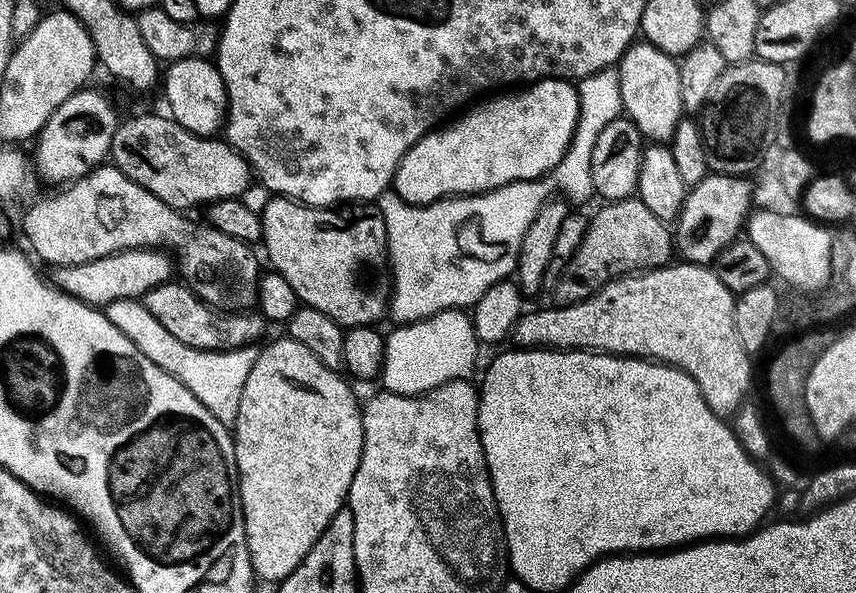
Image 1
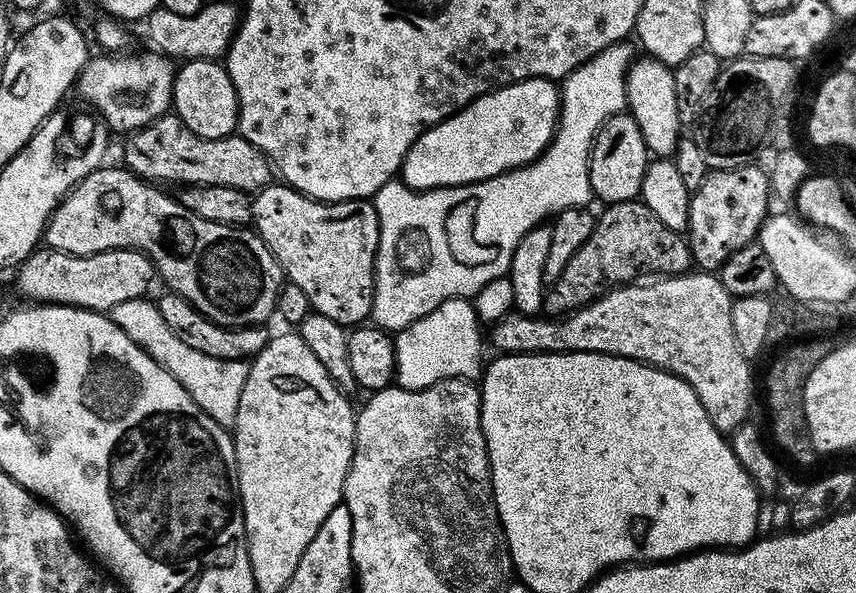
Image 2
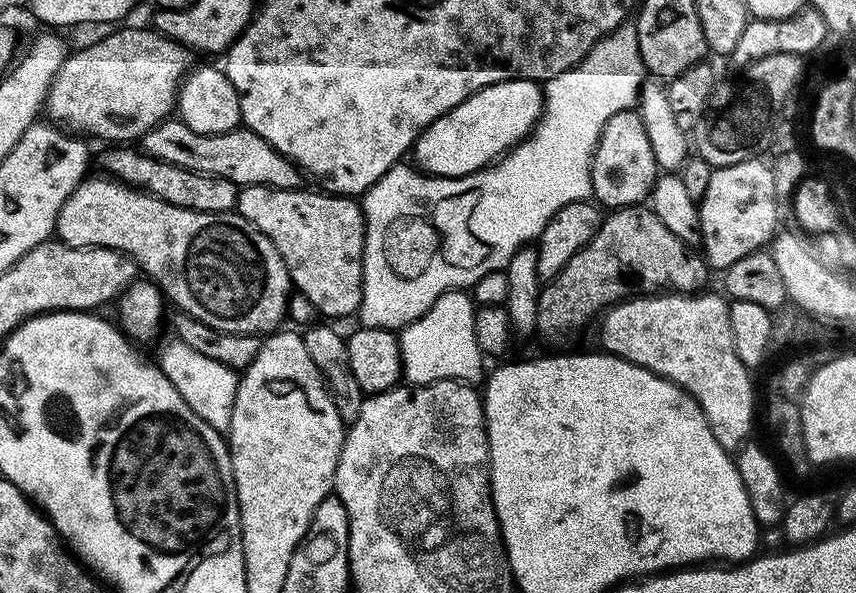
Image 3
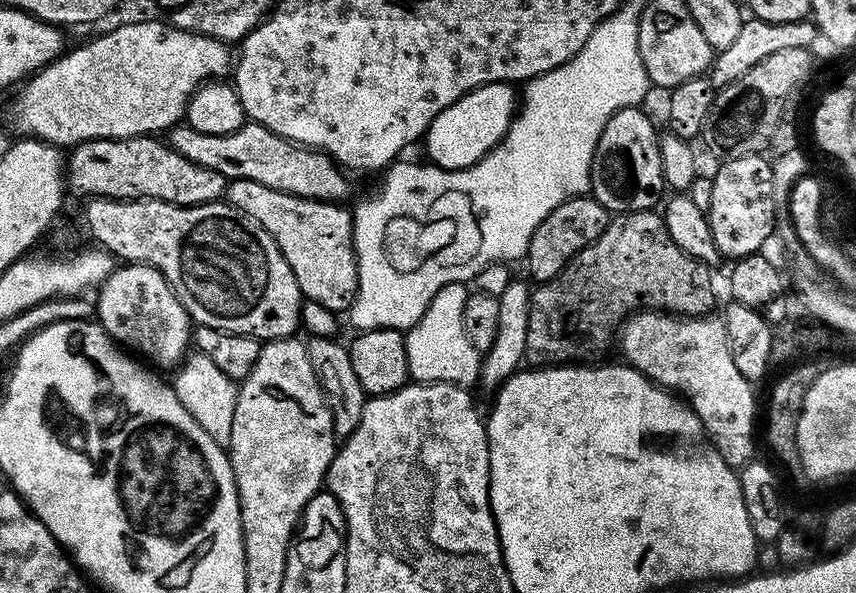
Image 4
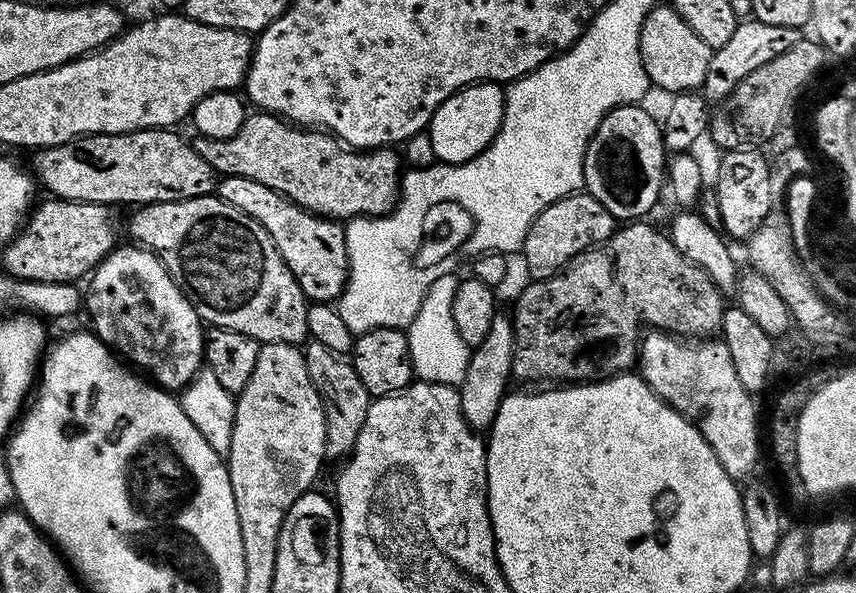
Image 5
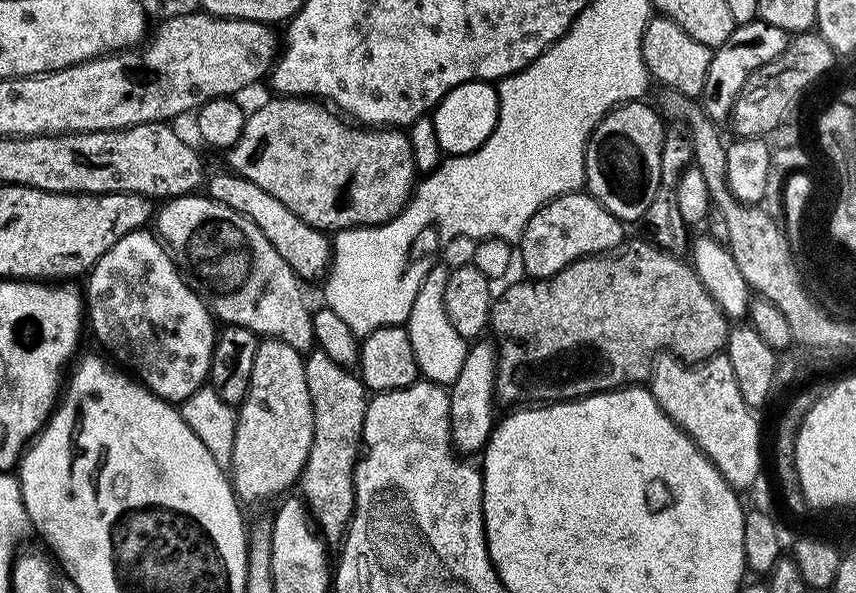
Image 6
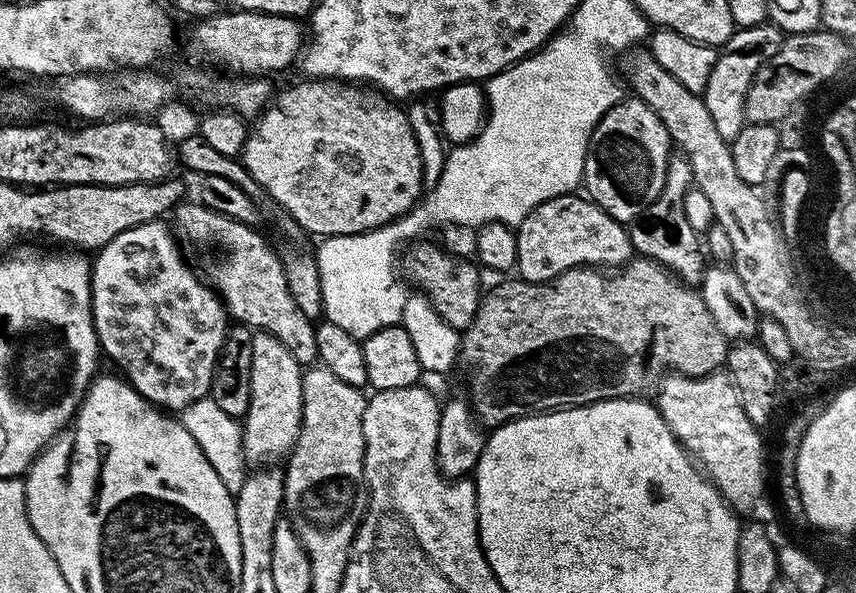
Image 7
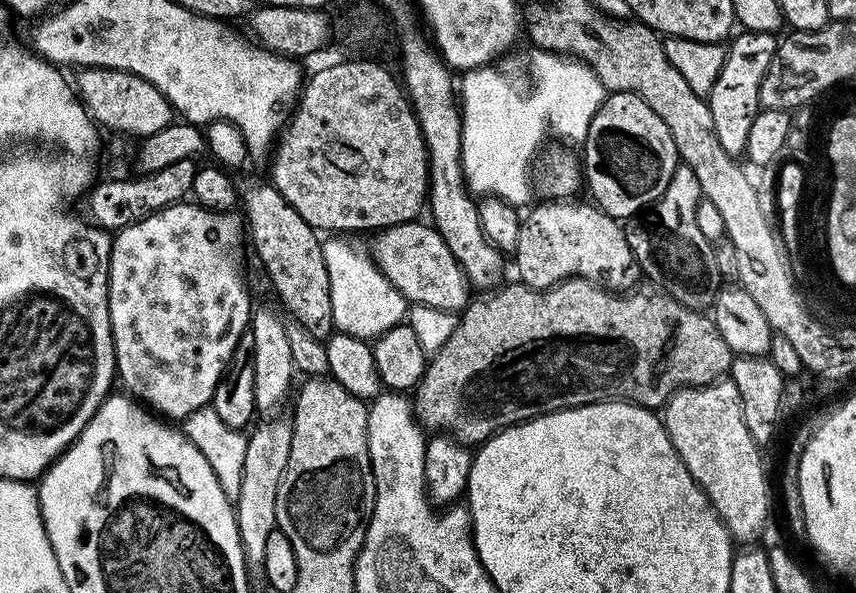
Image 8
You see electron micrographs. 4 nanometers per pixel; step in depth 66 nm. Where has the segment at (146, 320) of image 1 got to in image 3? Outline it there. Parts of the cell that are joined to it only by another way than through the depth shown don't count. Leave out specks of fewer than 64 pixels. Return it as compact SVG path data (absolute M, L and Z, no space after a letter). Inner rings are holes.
M172 338L160 352L158 367L170 378L174 390L182 394L186 406L206 422L206 426L214 426L222 434L230 430L230 418L234 414L234 398L240 385L237 369L222 366L222 362L214 362L214 358L206 358L198 354L198 350L190 350L186 342Z

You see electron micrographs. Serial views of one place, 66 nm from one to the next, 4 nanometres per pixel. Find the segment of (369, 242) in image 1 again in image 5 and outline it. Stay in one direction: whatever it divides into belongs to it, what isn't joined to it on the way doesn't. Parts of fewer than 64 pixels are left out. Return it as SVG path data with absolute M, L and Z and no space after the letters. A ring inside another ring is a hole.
M220 176L215 195L222 202L242 210L265 228L309 301L339 301L348 281L348 251L343 223L330 220L327 216L315 216L278 190L270 190L270 186L254 182L254 178Z

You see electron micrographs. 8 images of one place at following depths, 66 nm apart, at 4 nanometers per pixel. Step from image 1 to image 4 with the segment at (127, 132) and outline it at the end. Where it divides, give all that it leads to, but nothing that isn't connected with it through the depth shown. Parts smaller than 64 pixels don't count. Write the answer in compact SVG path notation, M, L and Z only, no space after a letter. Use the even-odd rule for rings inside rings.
M246 122L230 134L202 134L187 126L177 126L167 133L166 140L174 150L178 150L178 154L190 158L190 162L218 170L218 174L227 176L229 180L262 182L262 186L270 186L270 190L282 190L311 200L340 202L345 199L344 191L348 188L344 181L345 169L327 152L295 144L266 130L266 126L261 124Z

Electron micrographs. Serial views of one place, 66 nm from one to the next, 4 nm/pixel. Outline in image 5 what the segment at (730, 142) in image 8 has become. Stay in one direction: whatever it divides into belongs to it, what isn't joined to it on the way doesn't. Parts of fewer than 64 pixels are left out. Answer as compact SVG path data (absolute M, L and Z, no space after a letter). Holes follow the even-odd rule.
M744 18L737 23L734 34L726 41L726 46L715 49L710 58L710 67L706 70L706 78L702 95L709 105L715 106L726 99L730 93L758 66L766 66L770 58L778 58L782 50L790 50L794 42L802 39L801 29L790 26L770 26L770 22L762 22L755 18Z

